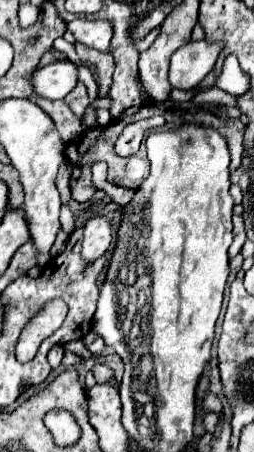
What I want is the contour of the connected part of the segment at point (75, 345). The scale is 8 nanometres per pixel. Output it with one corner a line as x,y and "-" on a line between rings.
73,340
64,345
65,350
68,350
72,353
75,353
81,356
84,359
92,358
93,355
88,351
88,349
84,346
82,340

